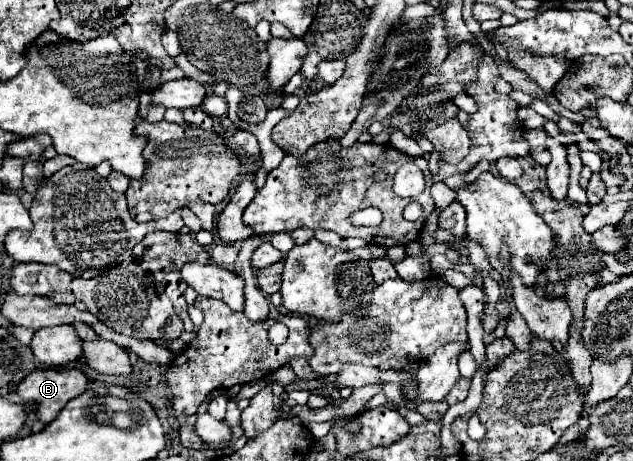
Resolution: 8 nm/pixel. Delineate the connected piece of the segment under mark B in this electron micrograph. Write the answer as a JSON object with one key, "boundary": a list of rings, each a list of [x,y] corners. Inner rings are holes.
{"boundary":[[[76,367],[36,369],[32,375],[28,375],[28,379],[22,379],[18,385],[18,395],[26,403],[32,403],[42,423],[50,423],[70,399],[88,389],[86,385],[86,375]]]}

